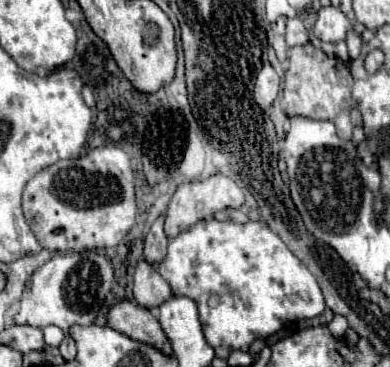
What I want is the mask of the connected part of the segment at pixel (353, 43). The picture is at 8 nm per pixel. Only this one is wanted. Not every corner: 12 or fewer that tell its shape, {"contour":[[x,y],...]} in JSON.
{"contour":[[348,30],[346,44],[350,58],[358,58],[362,50],[362,36]]}

